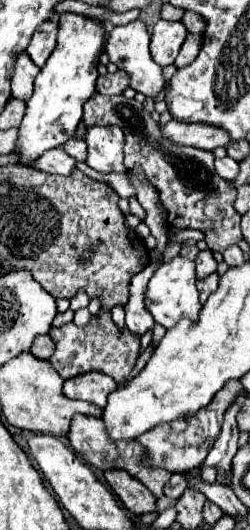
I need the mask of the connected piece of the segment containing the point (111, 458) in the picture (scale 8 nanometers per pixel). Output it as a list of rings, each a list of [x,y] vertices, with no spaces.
[[[75,415],[71,421],[71,427],[67,431],[67,439],[69,445],[75,449],[75,453],[85,459],[89,465],[93,465],[95,469],[125,469],[129,475],[133,475],[135,479],[139,479],[157,499],[163,497],[163,487],[167,485],[171,473],[165,469],[151,469],[143,463],[143,447],[137,441],[111,441],[111,437],[107,435],[101,419],[89,417],[89,415]]]

